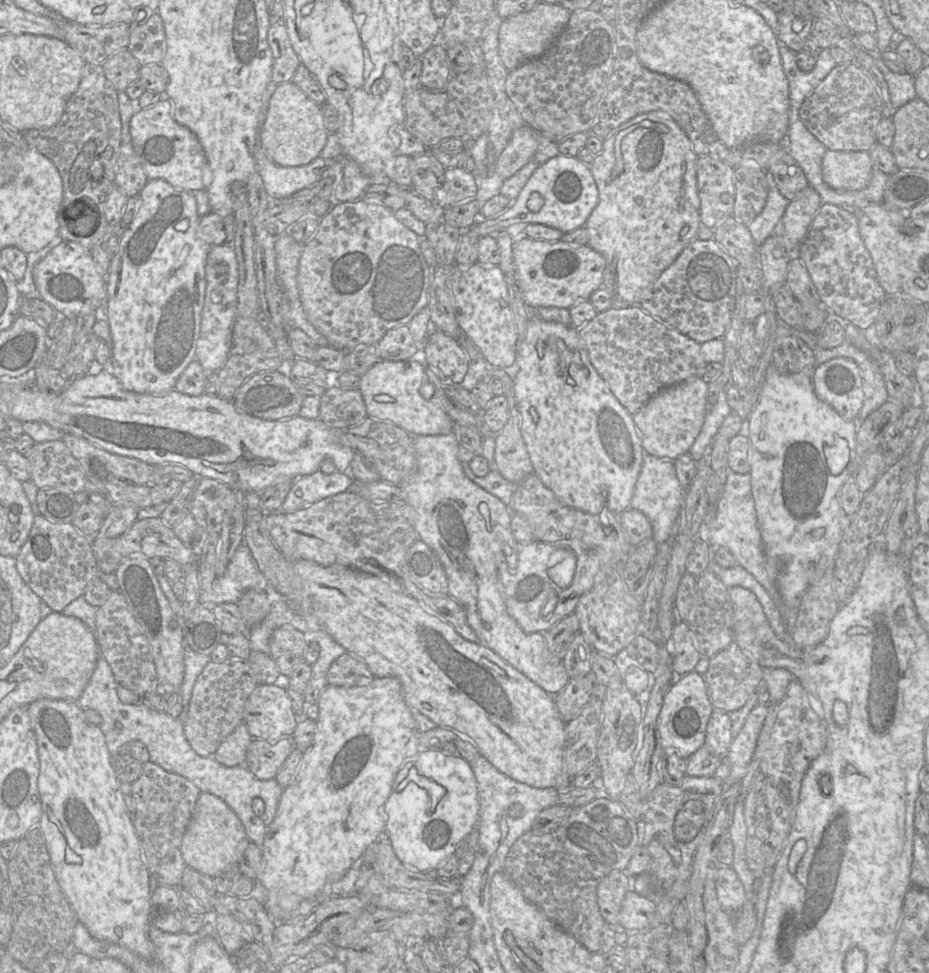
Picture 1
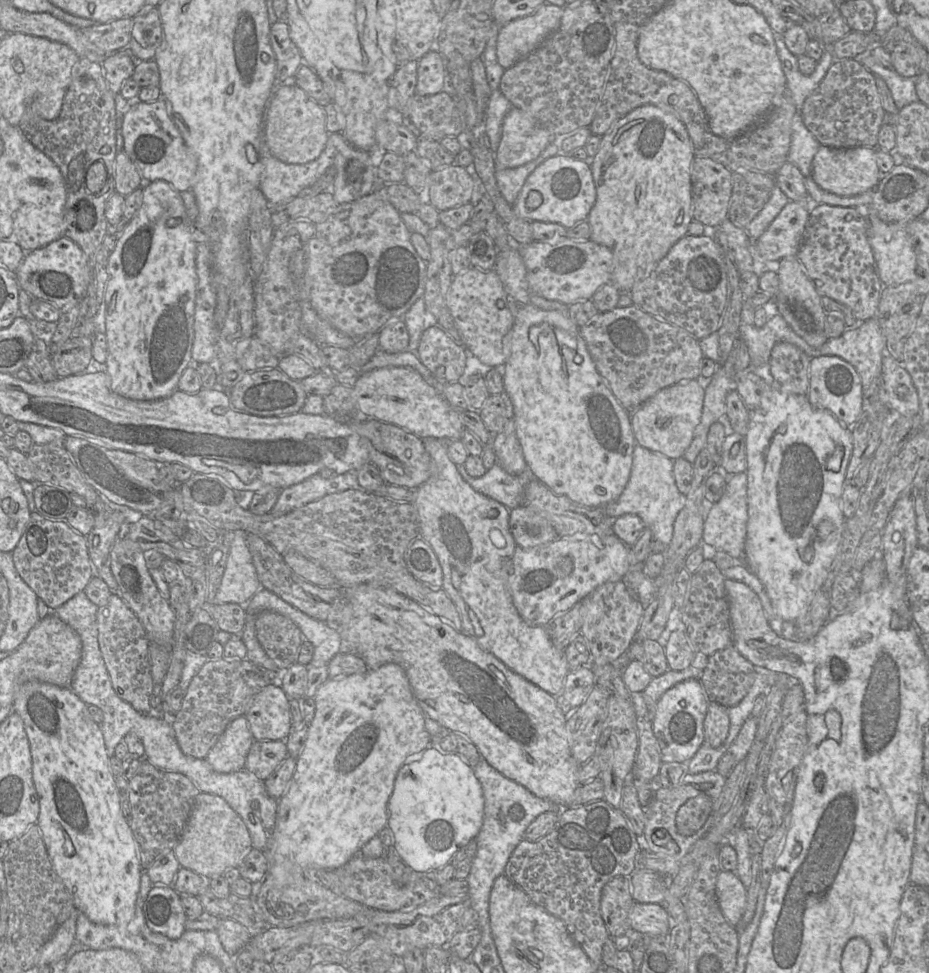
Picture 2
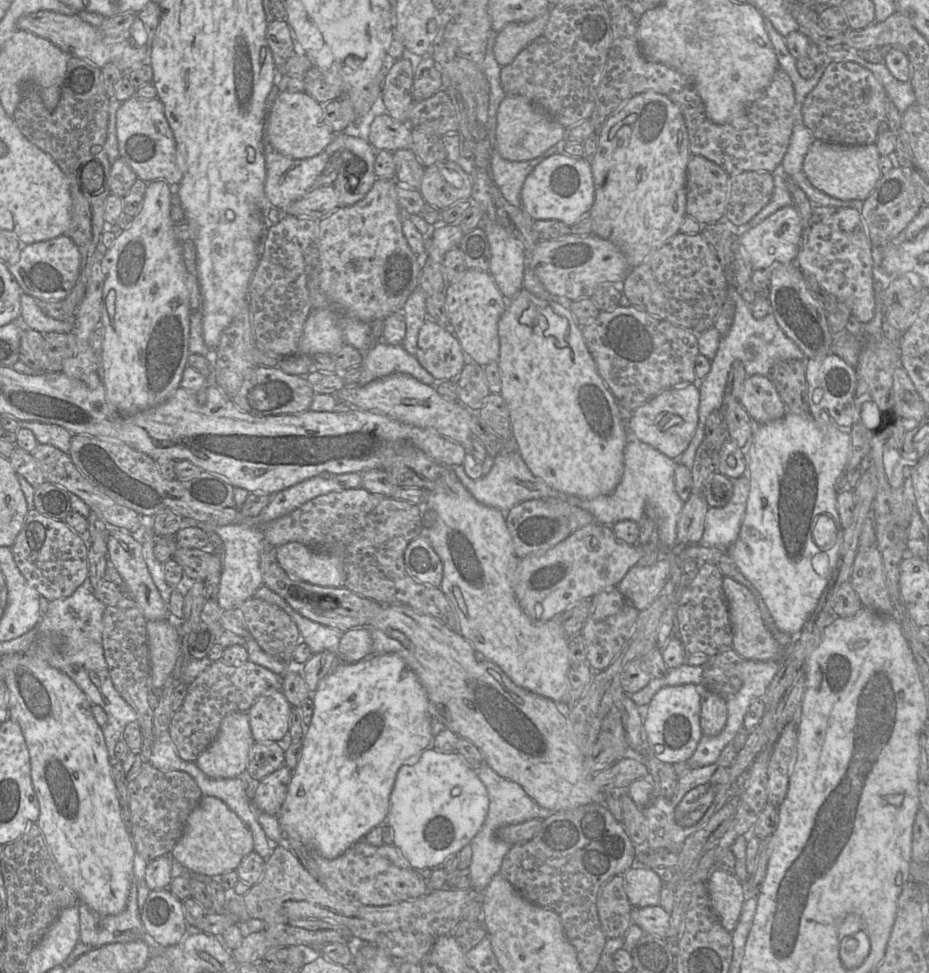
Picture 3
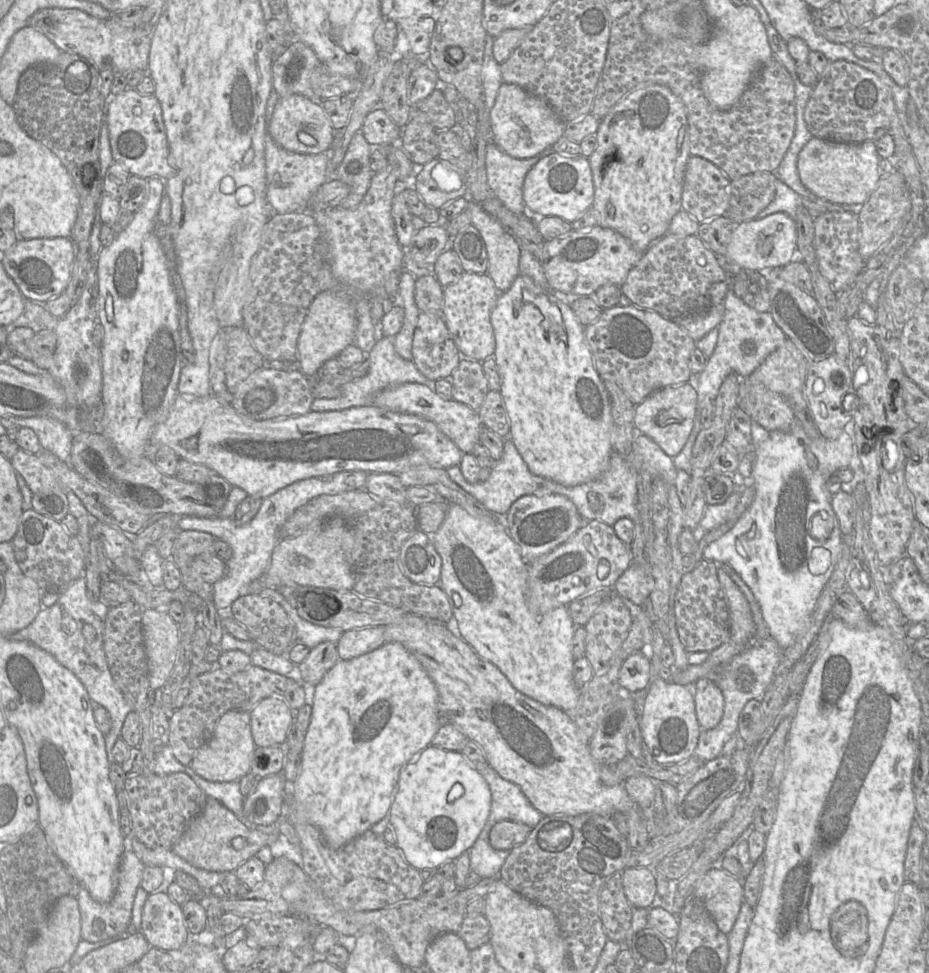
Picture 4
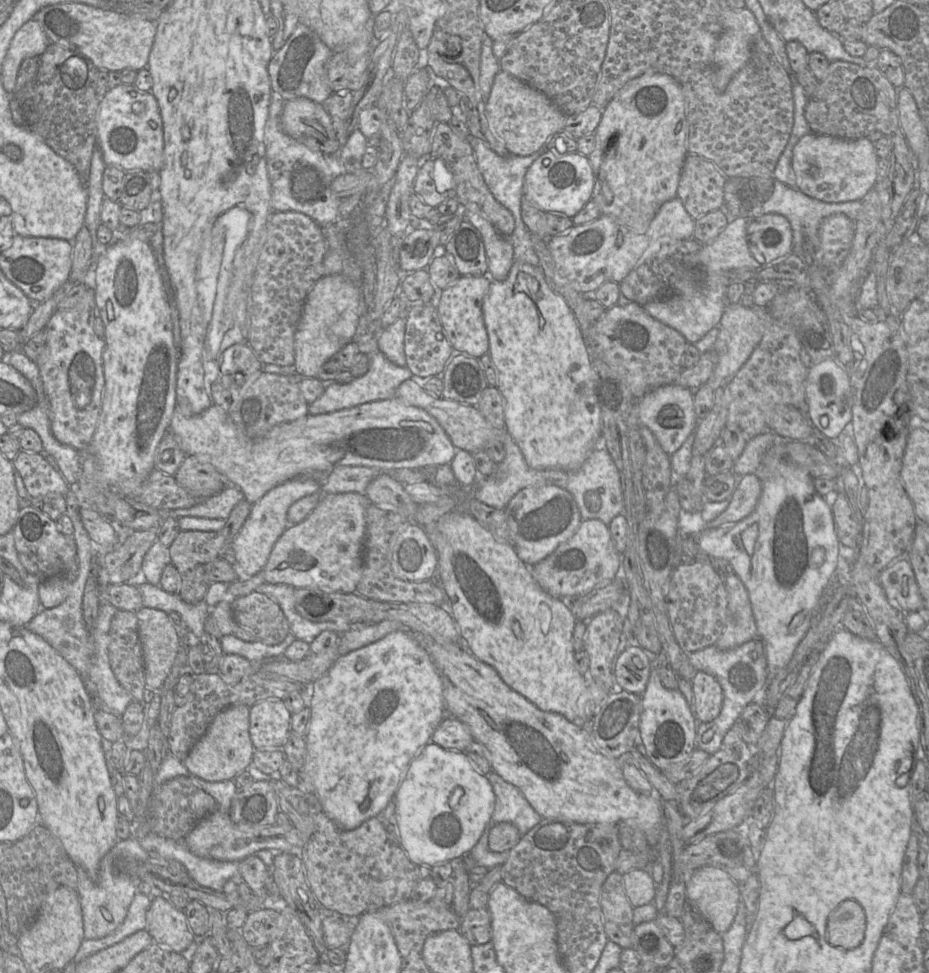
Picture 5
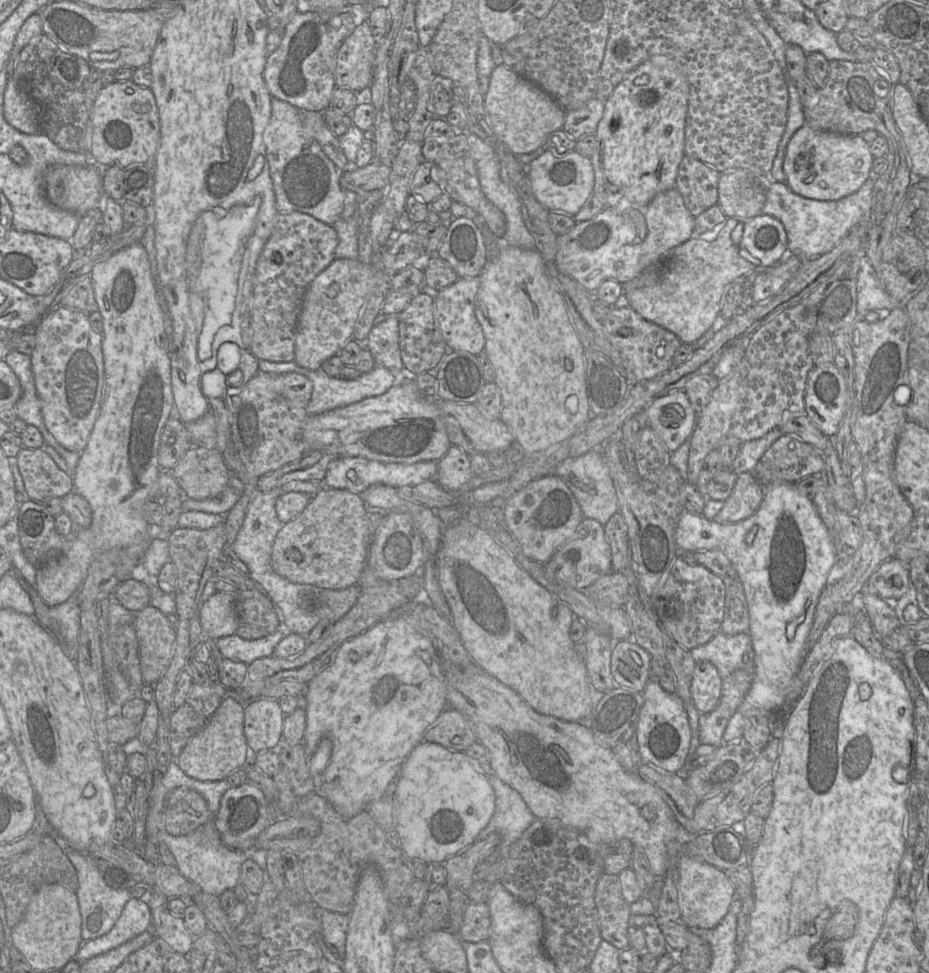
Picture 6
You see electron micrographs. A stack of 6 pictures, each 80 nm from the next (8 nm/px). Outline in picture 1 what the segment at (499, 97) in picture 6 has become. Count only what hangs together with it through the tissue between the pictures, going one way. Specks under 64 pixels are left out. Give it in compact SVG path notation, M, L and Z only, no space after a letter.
M524 125L513 131L511 138L495 162L494 171L506 180L524 167L538 148L538 134L530 126Z

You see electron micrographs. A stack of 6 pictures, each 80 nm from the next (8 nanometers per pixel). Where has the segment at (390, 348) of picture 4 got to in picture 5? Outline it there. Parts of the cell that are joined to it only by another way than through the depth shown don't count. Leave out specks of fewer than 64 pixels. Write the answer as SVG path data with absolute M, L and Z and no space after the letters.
M375 349L370 354L370 367L363 376L354 378L350 383L337 382L325 383L323 394L308 406L308 412L312 415L335 412L352 408L364 403L385 400L394 397L399 385L407 379L413 378L411 371L406 367L400 367L391 362L380 350Z

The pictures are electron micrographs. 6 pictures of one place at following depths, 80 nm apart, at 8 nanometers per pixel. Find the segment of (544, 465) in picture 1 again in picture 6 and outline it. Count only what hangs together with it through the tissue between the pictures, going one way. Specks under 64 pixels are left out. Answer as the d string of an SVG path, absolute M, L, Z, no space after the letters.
M507 244L501 246L495 258L490 258L479 275L479 289L475 299L475 315L481 325L484 337L484 353L493 366L494 383L502 397L501 420L507 425L515 438L520 453L533 453L544 450L552 444L574 435L591 417L585 382L585 348L571 322L570 315L562 296L554 289L545 268L545 260L536 249L521 249Z

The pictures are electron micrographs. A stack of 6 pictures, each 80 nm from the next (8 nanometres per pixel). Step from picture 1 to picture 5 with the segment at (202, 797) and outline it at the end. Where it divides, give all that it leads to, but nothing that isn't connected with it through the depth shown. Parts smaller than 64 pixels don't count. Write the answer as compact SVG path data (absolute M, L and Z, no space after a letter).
M218 809L199 821L196 826L184 837L184 842L189 851L194 855L201 858L223 862L241 862L248 856L255 855L257 851L262 849L278 851L290 851L292 848L302 849L302 840L292 824L285 826L274 824L268 827L249 827L238 825L232 821L228 813L222 812Z

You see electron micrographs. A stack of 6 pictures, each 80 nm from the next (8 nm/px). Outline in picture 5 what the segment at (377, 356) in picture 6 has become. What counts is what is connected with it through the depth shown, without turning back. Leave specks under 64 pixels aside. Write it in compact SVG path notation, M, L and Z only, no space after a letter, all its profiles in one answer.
M408 308L390 326L380 329L376 338L377 349L391 362L403 367L406 365L404 334Z

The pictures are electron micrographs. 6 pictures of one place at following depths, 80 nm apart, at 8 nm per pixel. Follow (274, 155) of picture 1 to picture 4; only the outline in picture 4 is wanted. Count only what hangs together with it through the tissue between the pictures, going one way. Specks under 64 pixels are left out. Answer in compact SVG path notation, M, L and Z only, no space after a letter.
M300 94L279 98L268 131L282 148L299 154L325 152L333 142L333 126L323 106Z

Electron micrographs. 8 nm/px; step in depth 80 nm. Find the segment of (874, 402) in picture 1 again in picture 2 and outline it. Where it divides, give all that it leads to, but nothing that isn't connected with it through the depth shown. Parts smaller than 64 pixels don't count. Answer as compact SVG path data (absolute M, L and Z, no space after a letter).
M873 317L855 329L847 329L840 337L828 339L818 349L819 356L834 355L849 362L856 369L862 382L863 398L879 396L882 385L882 357L886 353L886 337L876 317Z

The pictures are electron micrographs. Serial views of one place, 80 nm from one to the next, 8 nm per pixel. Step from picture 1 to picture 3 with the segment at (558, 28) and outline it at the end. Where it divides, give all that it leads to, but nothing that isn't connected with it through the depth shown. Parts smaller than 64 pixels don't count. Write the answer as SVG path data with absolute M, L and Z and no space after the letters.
M549 12L529 22L507 23L495 40L494 55L501 66L510 64L519 52L538 38L546 28Z

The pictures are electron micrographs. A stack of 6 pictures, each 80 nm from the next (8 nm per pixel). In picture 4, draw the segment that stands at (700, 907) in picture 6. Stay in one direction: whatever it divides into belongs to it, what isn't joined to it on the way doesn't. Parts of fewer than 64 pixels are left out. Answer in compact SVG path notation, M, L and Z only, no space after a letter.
M714 866L697 883L694 896L702 900L720 931L729 934L744 902L742 879Z

